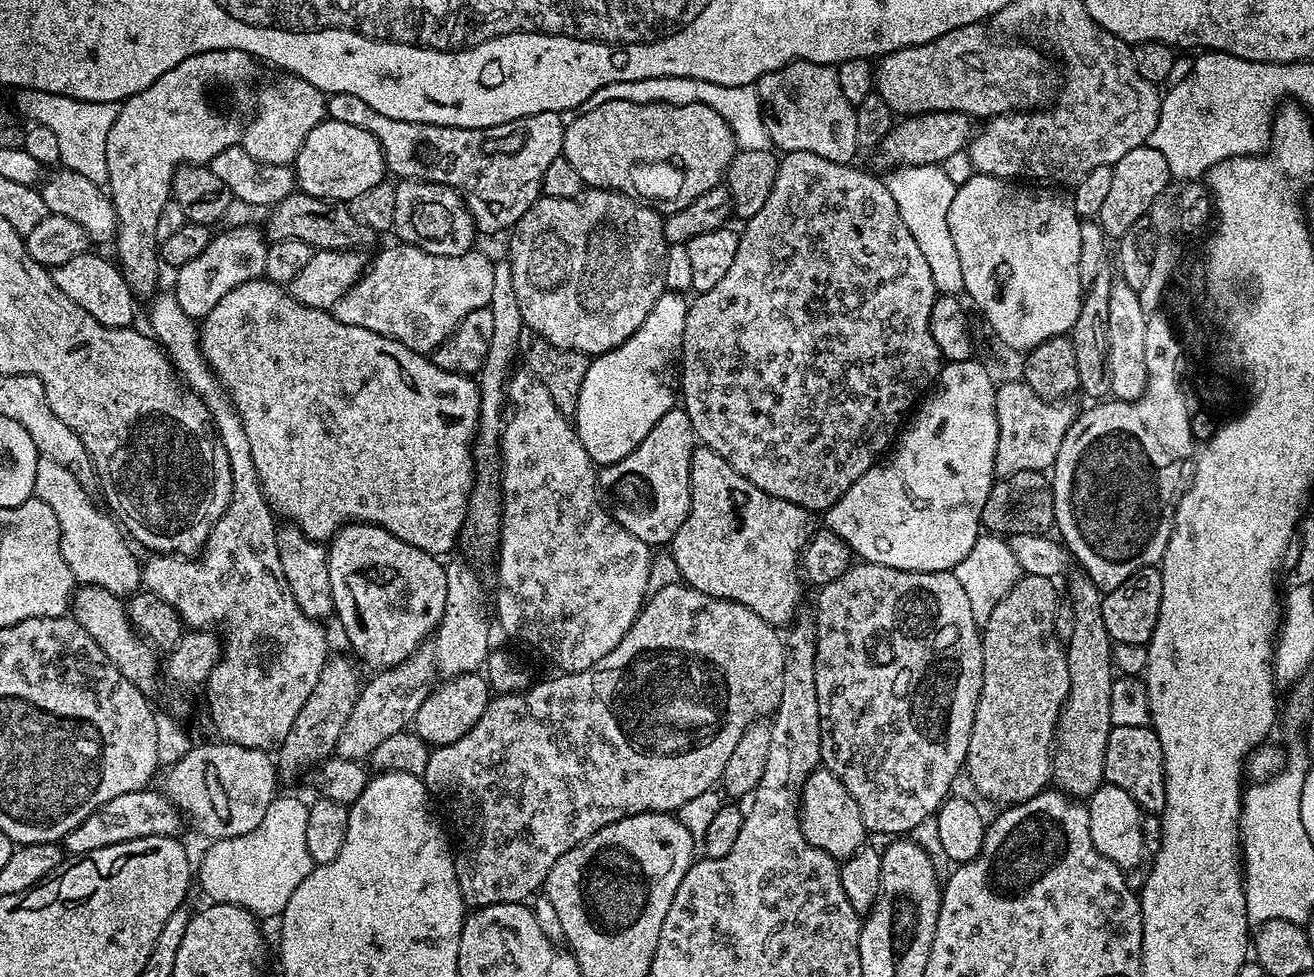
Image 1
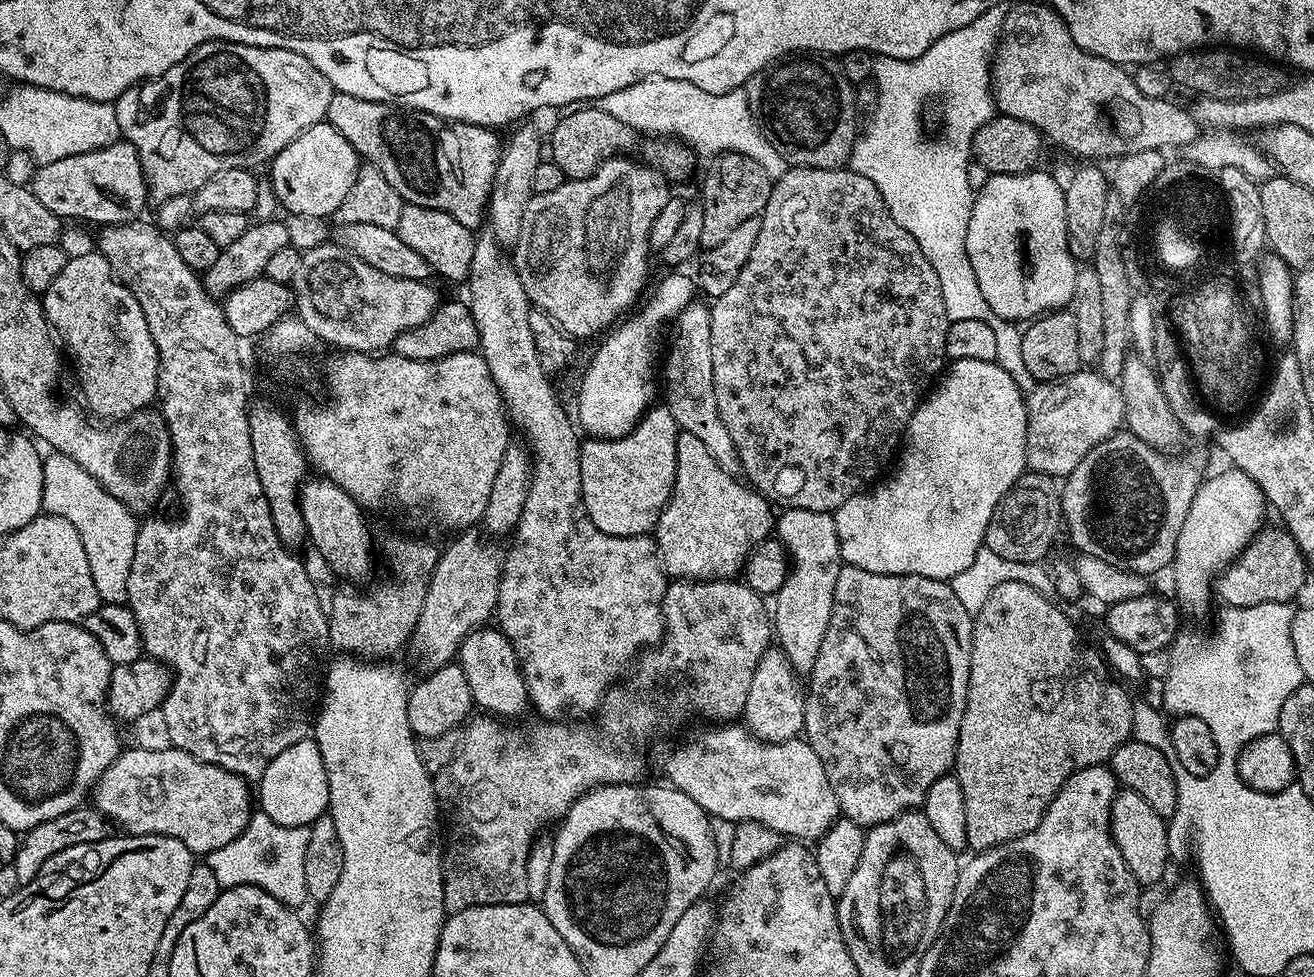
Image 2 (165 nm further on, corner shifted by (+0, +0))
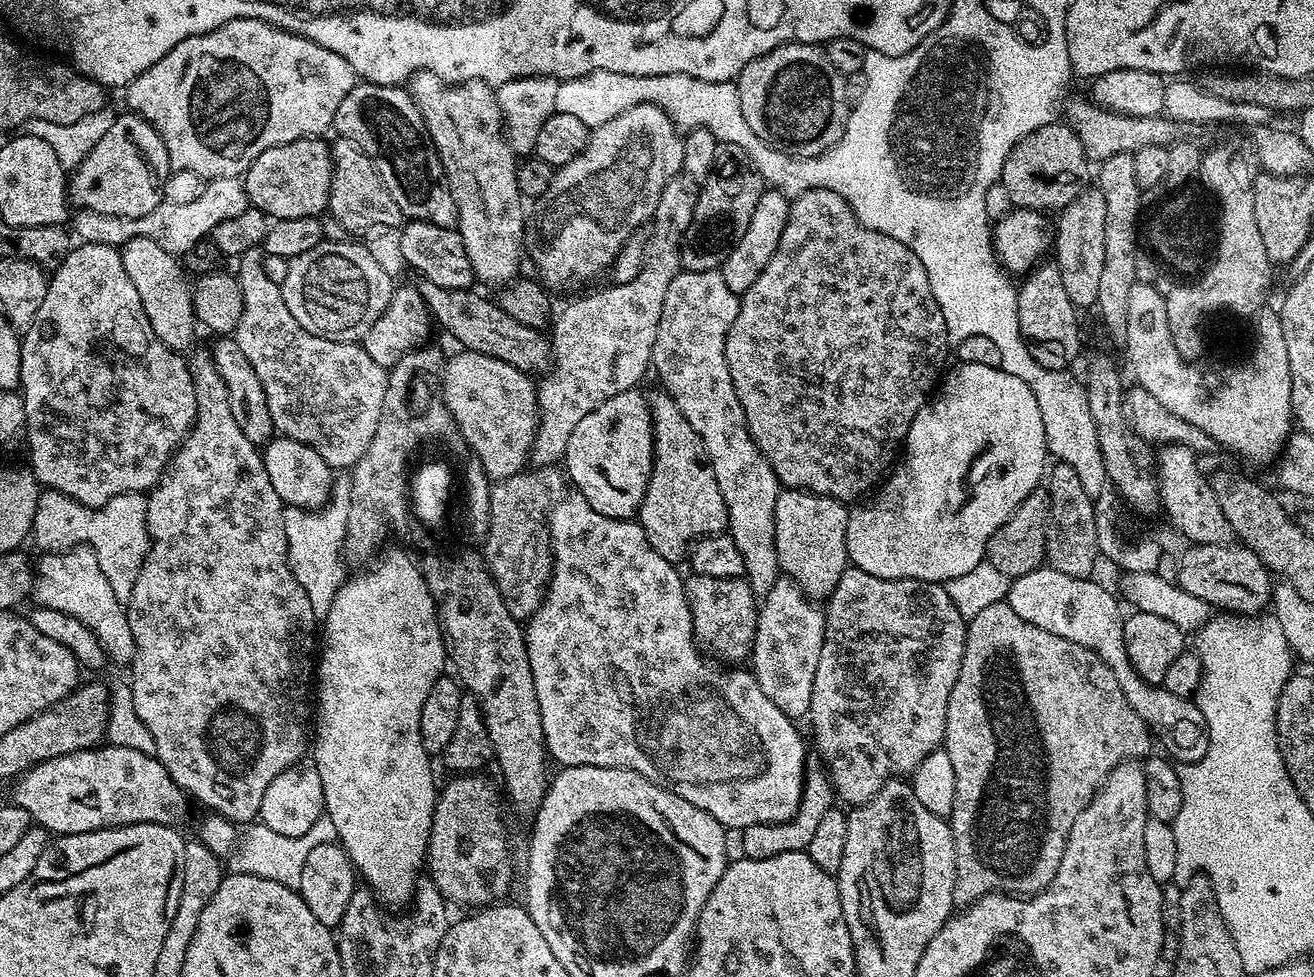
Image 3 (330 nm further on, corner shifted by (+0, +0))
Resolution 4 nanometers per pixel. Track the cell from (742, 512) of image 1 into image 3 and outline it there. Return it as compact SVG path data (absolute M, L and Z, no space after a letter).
M663 390L649 391L648 409L652 415L652 437L654 438L654 462L650 482L646 486L646 494L640 503L638 523L646 534L650 546L662 554L670 563L679 565L680 559L689 555L690 549L697 540L704 536L717 536L728 526L728 511L722 498L722 490L718 490L718 478L714 478L714 470L710 458L706 454L706 446L702 446L702 438L694 434L694 426L686 422L682 410L678 410L678 402L670 398Z

